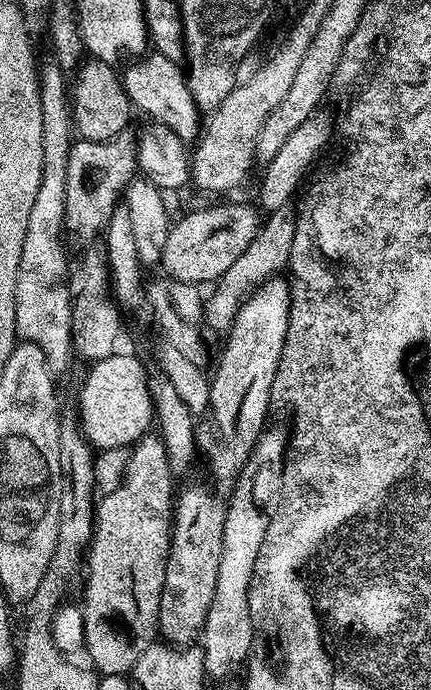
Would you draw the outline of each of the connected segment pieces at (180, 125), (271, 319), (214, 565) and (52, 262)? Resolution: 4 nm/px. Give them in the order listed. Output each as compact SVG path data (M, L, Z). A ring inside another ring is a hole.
M159 54L145 55L128 66L122 72L122 79L124 92L133 109L137 113L145 112L155 123L170 126L170 130L174 130L174 134L178 134L178 138L185 142L195 141L202 131L202 112L196 107L196 99L188 89L185 69L180 69L181 65L177 61Z
M284 278L265 280L240 305L226 333L228 341L224 344L220 365L210 376L212 428L197 431L196 443L216 476L235 477L252 457L258 438L266 431L268 403L274 397L276 371L280 369L288 325L290 284L287 279L280 279Z
M188 488L174 500L172 542L168 546L168 561L164 575L164 589L160 599L161 637L175 645L187 645L201 635L214 586L218 578L218 562L222 558L222 530L224 529L223 499L219 500L204 488Z
M51 66L39 73L40 77L40 101L42 102L42 180L38 186L38 192L34 197L34 206L30 209L30 218L26 222L26 242L22 242L22 260L18 262L18 286L16 287L16 314L15 330L17 337L23 343L36 344L42 350L47 360L47 366L54 376L60 376L68 366L70 352L74 346L72 336L72 298L69 292L70 265L68 266L68 256L64 253L64 240L60 235L65 235L66 225L64 222L64 199L66 198L66 162L70 158L70 150L74 143L74 125L72 123L72 111L70 109L70 98L68 88L64 86L65 73L59 67Z

